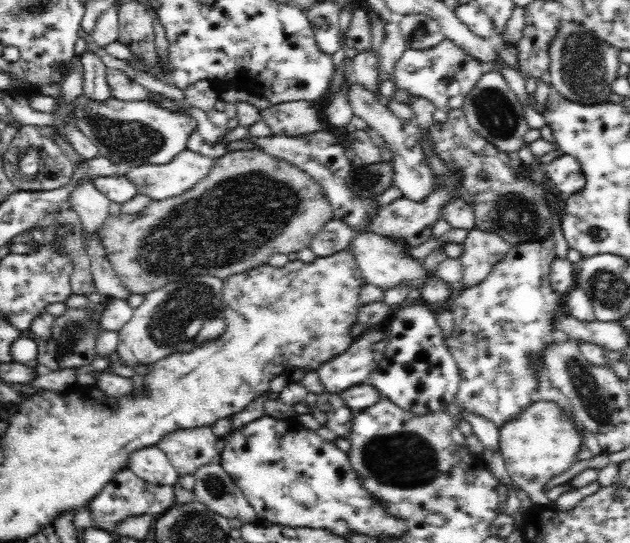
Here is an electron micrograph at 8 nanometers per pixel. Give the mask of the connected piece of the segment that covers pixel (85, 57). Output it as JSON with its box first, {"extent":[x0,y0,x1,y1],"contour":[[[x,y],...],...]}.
{"extent":[82,51,112,103],"contour":[[[85,51],[82,54],[82,66],[84,66],[84,95],[91,101],[104,103],[112,97],[111,88],[107,83],[108,70],[101,61],[100,55],[92,51]]]}

